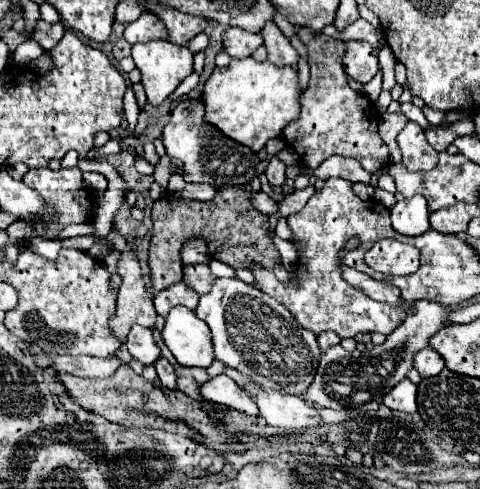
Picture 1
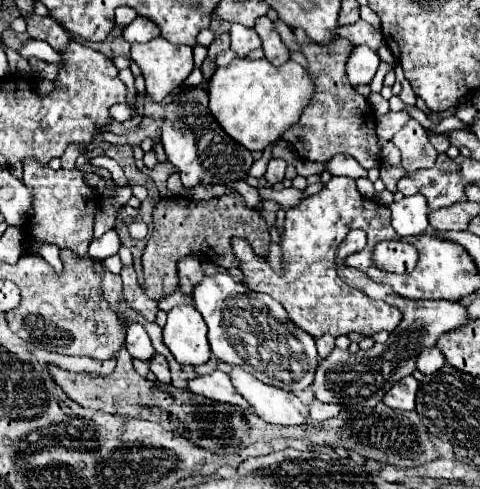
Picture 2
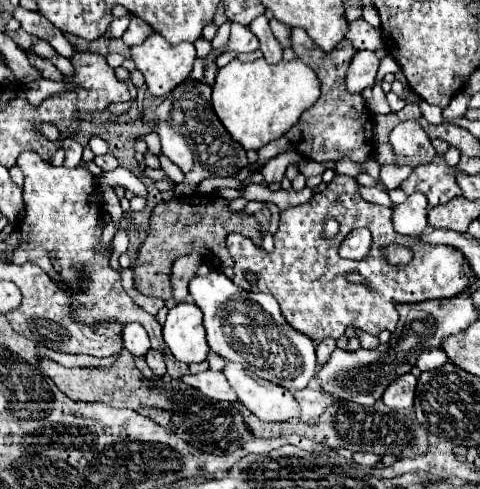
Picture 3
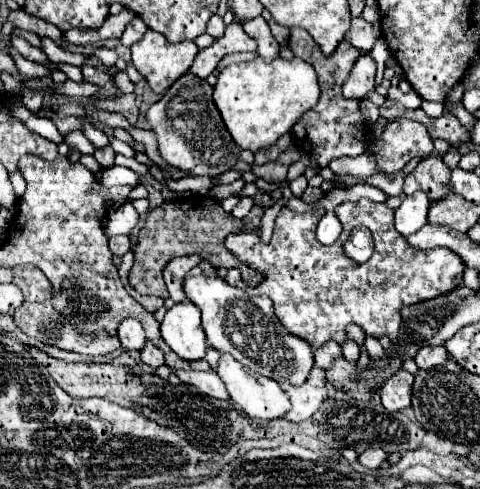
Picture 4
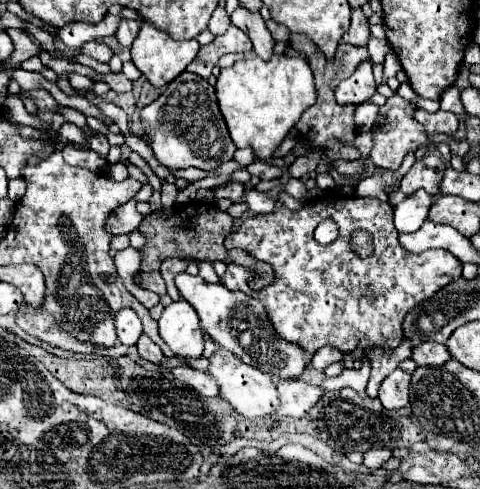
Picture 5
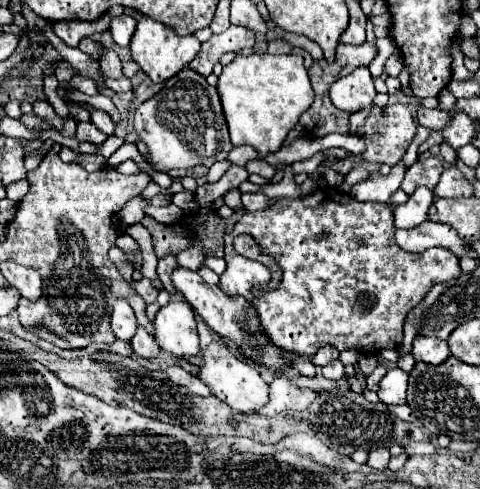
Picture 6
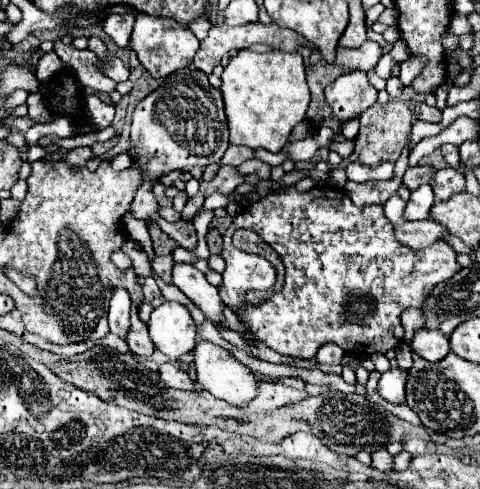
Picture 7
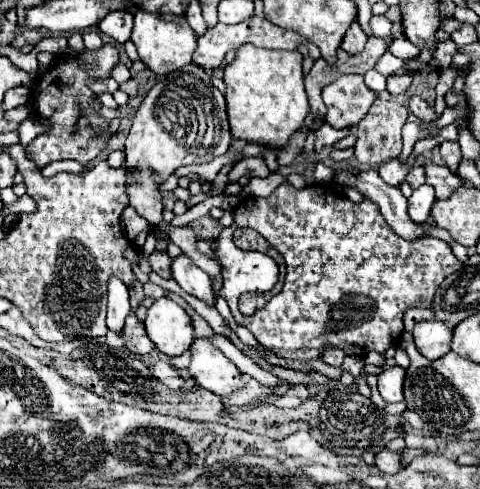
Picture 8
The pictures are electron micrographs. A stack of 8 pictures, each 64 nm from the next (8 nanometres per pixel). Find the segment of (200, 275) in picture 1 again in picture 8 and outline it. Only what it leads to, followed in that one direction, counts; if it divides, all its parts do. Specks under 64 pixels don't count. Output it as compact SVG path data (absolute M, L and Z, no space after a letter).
M154 252L154 254L150 254L148 262L150 262L150 268L152 268L158 276L170 278L170 264L172 264L172 258L170 258L166 252Z

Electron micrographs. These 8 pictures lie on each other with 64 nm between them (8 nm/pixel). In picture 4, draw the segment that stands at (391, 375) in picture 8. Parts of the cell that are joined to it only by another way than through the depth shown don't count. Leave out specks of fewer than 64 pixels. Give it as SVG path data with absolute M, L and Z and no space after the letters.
M400 370L396 376L392 376L392 380L388 380L388 384L384 384L384 388L380 390L384 408L388 410L408 408L412 398L412 384L414 384L414 376L406 370Z

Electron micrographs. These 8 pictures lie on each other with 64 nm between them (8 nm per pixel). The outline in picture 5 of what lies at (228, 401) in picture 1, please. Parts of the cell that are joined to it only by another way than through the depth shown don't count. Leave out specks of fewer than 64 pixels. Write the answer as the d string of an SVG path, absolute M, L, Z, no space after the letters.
M178 366L172 370L172 376L176 380L188 384L196 392L200 392L202 396L220 396L220 388L218 388L216 380L212 376L208 376L208 372L194 370L190 366Z

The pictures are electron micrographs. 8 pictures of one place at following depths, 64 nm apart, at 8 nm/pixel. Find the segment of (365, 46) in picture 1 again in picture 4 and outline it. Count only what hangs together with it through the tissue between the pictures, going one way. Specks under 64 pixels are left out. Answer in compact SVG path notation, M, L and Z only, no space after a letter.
M366 52L356 60L348 80L342 86L344 98L358 98L358 100L364 98L366 92L374 90L374 78L376 78L376 62Z

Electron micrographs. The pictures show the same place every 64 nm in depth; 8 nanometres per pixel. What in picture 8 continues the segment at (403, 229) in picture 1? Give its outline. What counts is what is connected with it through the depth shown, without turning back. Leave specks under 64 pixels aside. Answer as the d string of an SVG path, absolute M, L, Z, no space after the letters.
M422 184L420 188L416 188L412 192L412 196L408 198L408 216L416 222L422 224L430 218L430 208L434 204L434 188L430 184Z

